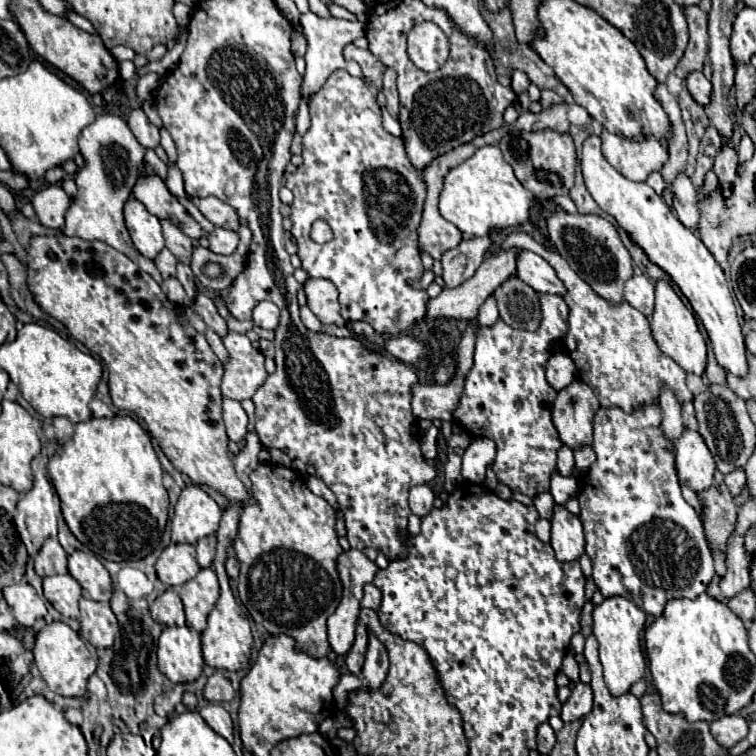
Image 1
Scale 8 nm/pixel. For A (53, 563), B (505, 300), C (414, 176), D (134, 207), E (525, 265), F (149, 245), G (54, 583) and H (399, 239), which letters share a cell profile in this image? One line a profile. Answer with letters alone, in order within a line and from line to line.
A
B
C H
D F
E
G

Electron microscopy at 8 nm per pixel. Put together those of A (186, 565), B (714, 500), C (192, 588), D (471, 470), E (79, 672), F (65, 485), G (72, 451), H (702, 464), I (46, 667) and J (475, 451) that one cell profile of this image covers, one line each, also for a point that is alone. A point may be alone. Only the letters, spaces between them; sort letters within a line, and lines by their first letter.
A
B
C
D J
E I
F G
H

